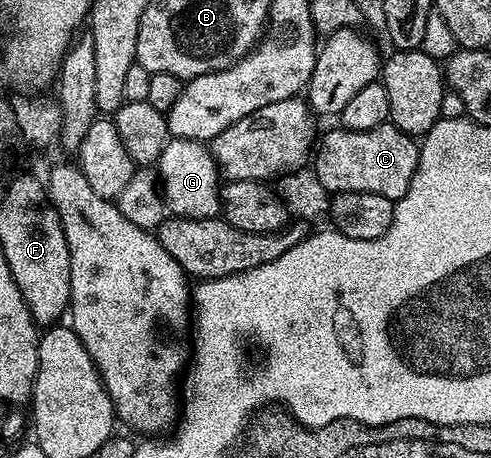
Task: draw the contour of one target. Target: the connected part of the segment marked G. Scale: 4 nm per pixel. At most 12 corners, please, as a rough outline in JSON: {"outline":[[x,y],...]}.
{"outline":[[170,139],[161,152],[172,215],[222,215],[219,169],[202,141]]}

